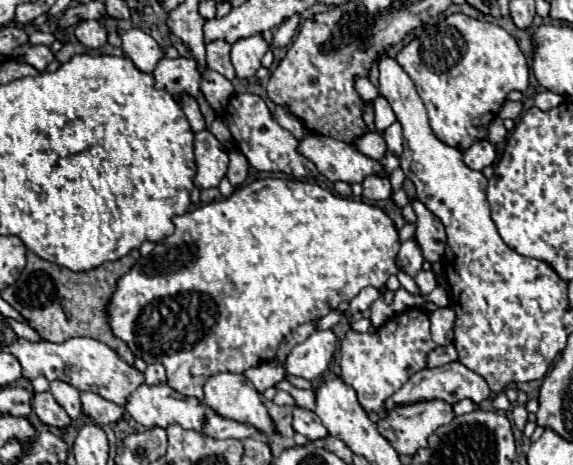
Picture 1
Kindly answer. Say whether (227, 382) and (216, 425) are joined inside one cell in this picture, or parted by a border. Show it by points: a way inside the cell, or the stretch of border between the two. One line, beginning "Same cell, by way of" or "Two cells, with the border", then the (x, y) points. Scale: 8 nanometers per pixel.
Two cells, with the border (209, 410), (214, 410), (222, 415), (222, 417), (229, 417), (236, 421), (249, 423), (264, 434)

